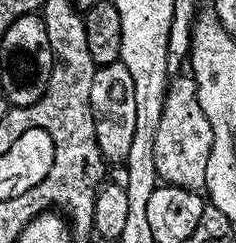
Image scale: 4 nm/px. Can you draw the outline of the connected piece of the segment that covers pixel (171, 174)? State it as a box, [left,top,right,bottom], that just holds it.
[155,77,213,192]

